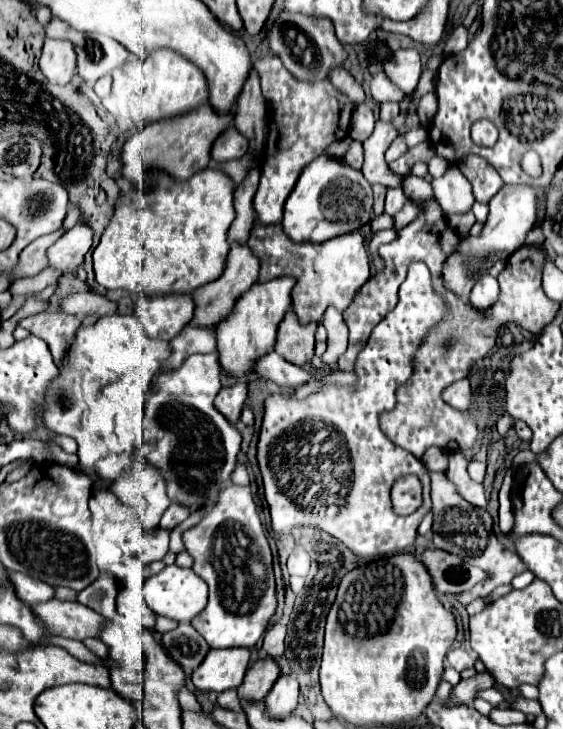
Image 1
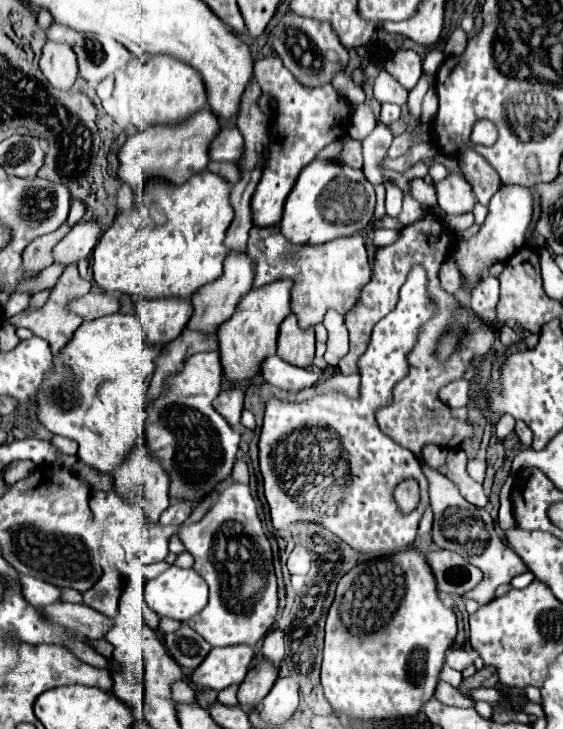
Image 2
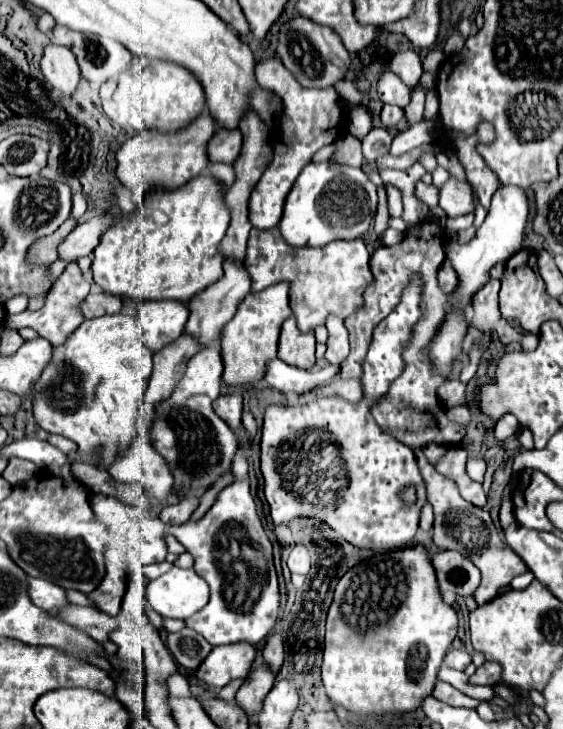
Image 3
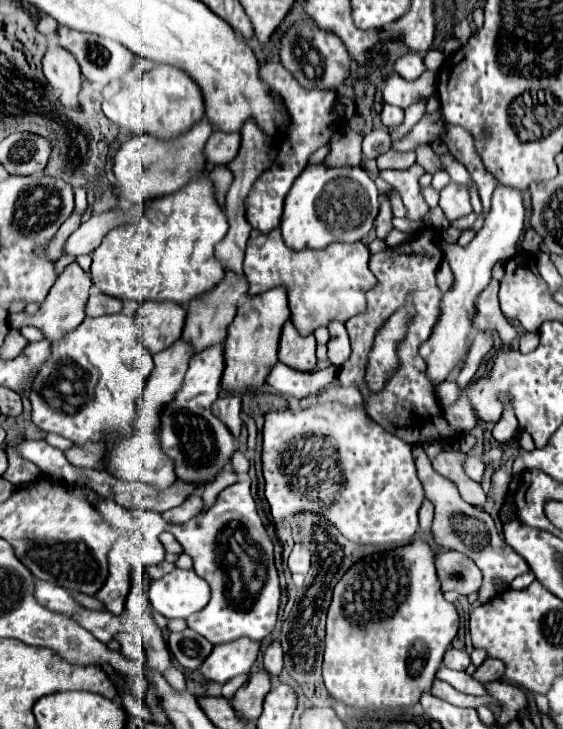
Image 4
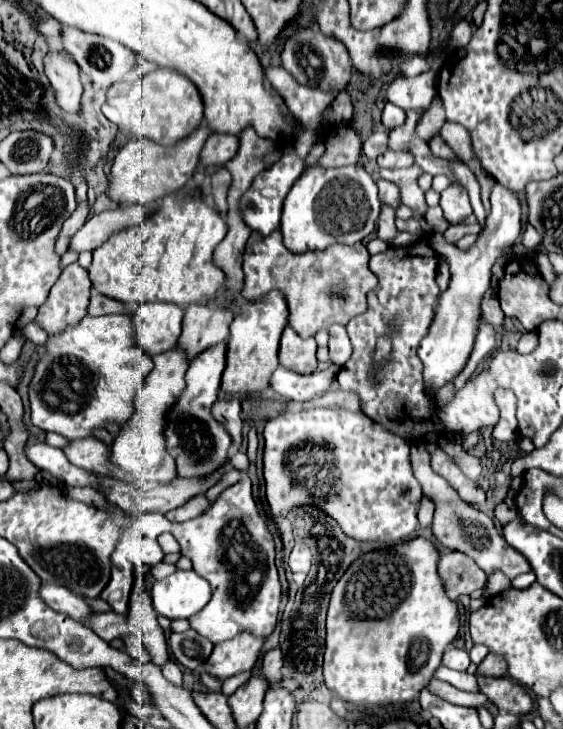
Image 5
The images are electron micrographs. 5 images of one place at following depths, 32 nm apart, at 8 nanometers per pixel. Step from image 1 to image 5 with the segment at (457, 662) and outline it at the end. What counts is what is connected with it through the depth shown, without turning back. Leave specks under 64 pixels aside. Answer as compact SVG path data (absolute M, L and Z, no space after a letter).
M450 646L450 648L444 652L442 664L448 666L448 668L452 668L452 670L466 670L468 664L470 664L470 658L468 658L468 652Z

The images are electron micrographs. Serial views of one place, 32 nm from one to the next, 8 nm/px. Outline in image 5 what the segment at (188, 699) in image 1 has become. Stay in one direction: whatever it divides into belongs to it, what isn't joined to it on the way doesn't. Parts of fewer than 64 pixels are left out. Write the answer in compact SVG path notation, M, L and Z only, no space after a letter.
M168 660L168 662L162 666L162 672L164 672L164 676L166 676L170 682L182 686L182 670L180 670L180 666L178 666L174 660Z

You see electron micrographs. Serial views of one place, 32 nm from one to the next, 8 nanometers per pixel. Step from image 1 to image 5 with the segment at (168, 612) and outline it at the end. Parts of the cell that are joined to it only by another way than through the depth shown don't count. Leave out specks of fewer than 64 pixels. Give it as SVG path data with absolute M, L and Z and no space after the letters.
M176 570L172 576L158 580L150 594L158 614L178 620L190 618L208 604L210 584L194 570Z

